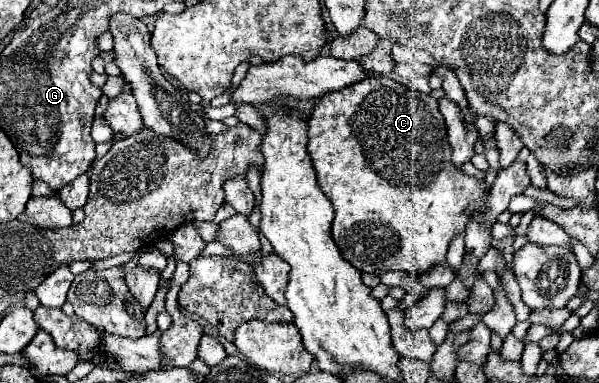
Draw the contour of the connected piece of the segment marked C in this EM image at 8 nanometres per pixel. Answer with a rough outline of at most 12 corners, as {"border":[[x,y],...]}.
{"border":[[322,93],[308,153],[358,271],[446,263],[484,181],[438,99]]}

